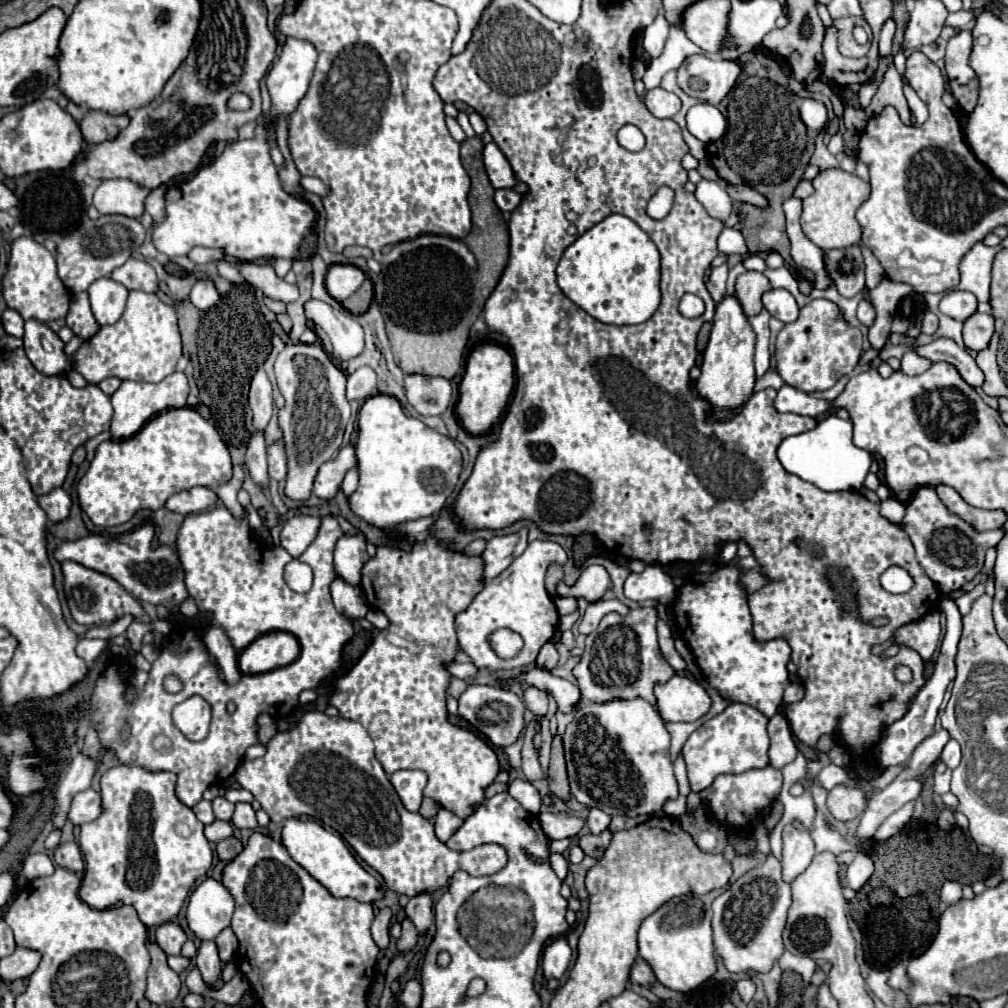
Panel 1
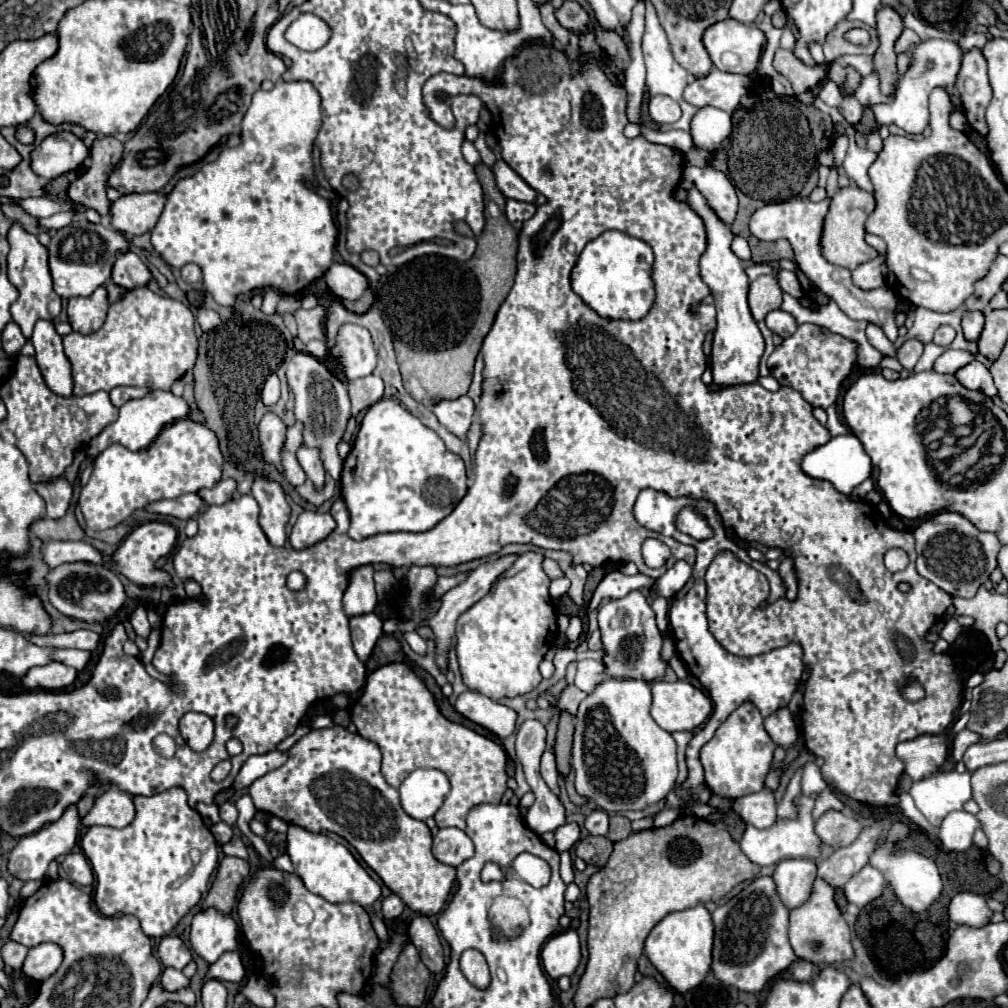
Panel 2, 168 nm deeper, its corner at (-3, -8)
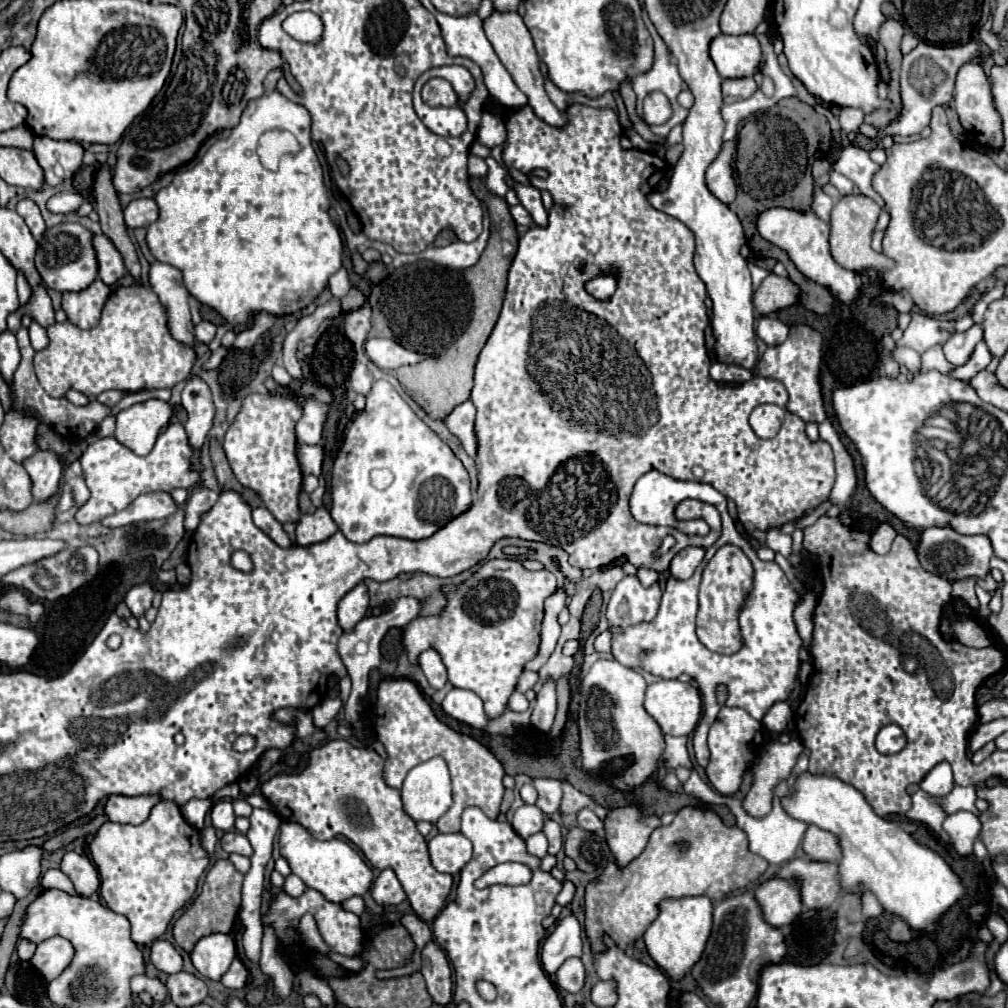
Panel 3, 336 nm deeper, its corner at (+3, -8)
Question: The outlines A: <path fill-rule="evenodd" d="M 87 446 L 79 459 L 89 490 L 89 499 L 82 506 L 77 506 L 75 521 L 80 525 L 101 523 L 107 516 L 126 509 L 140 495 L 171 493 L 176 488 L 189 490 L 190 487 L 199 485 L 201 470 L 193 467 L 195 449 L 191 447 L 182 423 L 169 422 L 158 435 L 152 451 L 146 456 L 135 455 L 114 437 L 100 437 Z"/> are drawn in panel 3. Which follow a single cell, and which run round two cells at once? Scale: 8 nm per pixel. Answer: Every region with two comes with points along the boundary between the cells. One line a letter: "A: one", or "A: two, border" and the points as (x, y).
A: one

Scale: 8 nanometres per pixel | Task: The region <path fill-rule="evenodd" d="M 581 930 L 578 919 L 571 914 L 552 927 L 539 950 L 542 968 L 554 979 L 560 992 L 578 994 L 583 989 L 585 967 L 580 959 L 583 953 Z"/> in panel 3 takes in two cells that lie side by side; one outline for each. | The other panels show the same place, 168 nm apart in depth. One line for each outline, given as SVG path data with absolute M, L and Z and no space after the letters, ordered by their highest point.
M575 915L560 920L545 936L544 944L539 950L542 968L550 977L555 976L558 968L571 958L580 958L583 949L581 924Z
M580 958L567 959L555 972L554 984L558 991L578 994L583 989L585 967Z

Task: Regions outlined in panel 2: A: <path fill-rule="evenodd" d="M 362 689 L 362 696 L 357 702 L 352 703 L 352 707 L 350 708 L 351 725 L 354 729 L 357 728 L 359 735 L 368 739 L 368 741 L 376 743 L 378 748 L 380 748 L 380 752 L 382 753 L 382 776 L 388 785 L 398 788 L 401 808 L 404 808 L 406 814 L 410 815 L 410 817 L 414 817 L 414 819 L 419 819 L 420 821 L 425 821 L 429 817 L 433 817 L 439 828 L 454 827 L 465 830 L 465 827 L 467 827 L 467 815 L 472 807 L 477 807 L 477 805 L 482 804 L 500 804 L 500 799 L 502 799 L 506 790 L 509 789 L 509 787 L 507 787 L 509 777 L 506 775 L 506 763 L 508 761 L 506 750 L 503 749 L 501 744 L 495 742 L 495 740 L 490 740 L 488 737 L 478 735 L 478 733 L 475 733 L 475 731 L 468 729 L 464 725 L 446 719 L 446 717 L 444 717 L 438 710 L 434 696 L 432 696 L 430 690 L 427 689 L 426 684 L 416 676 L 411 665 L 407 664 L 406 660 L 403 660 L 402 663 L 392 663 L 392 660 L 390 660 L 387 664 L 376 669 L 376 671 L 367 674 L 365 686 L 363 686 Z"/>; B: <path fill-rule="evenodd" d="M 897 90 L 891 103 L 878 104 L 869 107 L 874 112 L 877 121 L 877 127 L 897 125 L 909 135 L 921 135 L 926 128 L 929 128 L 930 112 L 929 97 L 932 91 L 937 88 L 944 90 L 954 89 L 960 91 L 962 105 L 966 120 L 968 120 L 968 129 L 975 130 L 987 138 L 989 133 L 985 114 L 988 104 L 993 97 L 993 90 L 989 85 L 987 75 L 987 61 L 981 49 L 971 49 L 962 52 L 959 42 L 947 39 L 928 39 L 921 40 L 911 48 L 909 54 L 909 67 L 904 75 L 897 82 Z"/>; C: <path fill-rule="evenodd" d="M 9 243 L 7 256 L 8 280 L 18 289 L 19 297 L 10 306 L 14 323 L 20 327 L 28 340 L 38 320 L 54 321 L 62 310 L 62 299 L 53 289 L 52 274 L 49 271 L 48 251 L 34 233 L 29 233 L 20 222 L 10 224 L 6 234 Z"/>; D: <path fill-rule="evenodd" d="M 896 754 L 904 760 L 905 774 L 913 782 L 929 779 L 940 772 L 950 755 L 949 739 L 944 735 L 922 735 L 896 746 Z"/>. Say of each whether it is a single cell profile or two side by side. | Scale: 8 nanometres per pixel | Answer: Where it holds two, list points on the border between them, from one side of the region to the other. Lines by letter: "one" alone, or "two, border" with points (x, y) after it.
A: two, border (399, 788), (416, 768), (439, 768), (447, 776), (450, 788), (434, 817)
B: two, border (963, 52), (959, 70), (954, 88)
C: one
D: one

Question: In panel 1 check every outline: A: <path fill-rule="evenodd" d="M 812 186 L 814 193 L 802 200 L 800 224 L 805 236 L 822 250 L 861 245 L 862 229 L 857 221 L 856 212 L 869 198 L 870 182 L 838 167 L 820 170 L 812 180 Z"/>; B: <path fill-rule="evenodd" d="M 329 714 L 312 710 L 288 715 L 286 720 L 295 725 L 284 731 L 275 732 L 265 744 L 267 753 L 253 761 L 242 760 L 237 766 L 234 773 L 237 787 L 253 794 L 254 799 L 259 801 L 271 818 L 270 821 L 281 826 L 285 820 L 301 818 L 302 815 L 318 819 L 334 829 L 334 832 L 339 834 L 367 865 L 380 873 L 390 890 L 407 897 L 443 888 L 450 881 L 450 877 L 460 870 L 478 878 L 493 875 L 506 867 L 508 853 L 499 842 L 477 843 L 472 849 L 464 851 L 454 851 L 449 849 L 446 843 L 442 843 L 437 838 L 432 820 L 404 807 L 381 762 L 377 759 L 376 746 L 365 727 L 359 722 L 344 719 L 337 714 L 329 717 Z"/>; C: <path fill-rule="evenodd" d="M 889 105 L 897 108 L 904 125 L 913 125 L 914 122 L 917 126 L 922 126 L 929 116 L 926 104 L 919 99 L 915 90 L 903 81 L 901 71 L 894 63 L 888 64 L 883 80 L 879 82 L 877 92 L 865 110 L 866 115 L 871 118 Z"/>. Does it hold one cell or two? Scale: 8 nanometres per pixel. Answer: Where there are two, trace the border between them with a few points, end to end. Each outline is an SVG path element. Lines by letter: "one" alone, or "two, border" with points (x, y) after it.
A: one
B: one
C: two, border (904, 82), (903, 93), (906, 105), (914, 121)

